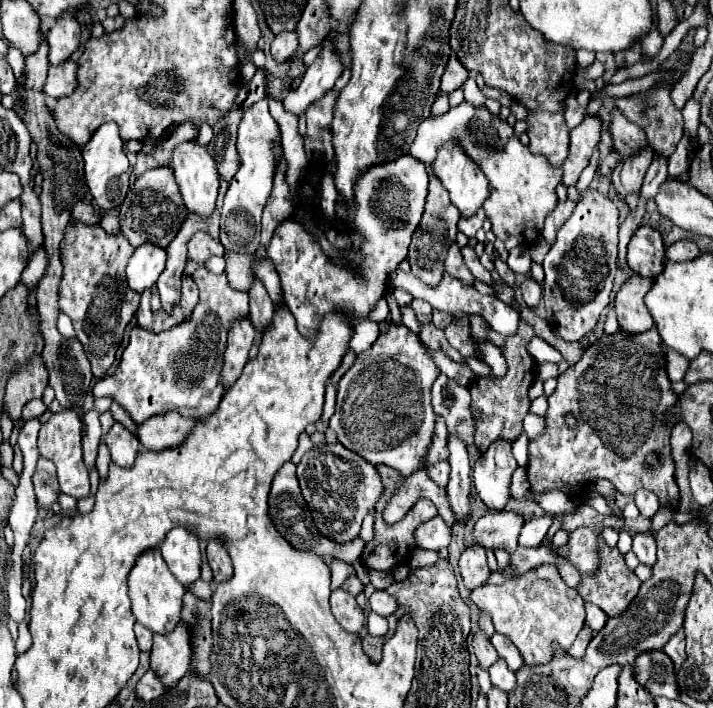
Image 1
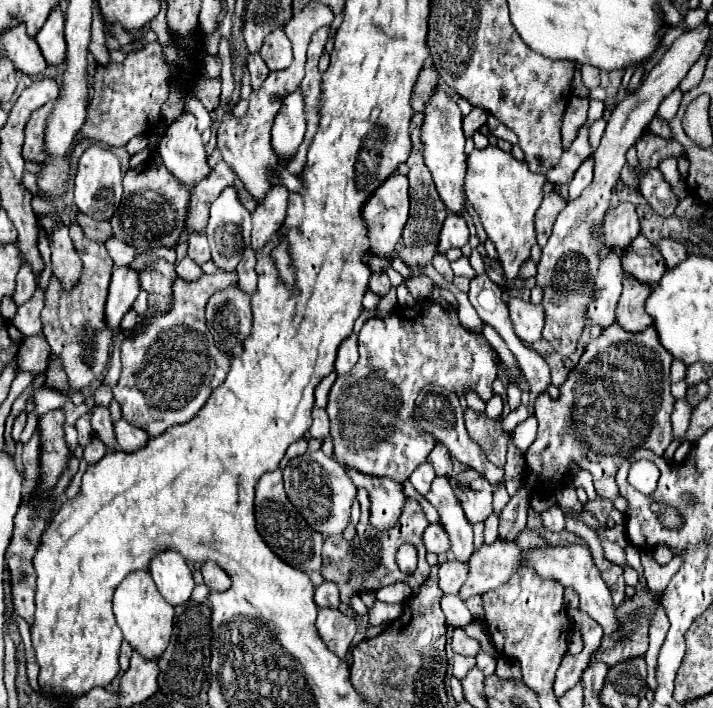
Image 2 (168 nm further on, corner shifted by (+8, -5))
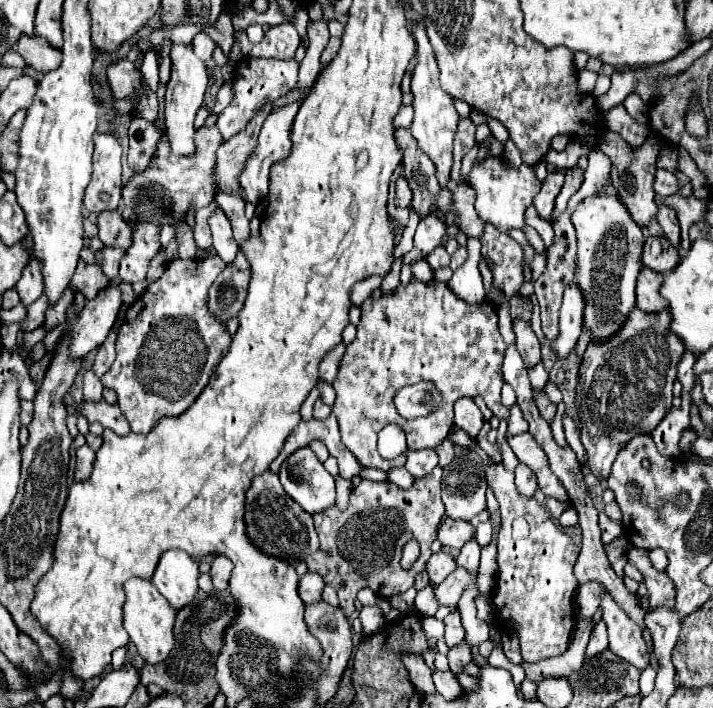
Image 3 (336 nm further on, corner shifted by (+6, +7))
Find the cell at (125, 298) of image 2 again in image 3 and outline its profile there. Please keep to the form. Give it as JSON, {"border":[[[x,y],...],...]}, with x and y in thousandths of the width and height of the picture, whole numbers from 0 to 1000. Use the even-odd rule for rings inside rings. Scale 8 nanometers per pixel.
{"border":[[[154,398],[146,410],[135,415],[132,424],[123,424],[112,441],[109,458],[101,466],[98,500],[101,506],[112,506],[137,492],[151,469],[157,466],[165,441],[171,432],[171,412],[163,398]]]}

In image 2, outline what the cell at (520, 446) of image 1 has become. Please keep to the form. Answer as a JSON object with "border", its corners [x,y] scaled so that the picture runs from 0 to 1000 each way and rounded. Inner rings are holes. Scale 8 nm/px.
{"border":[[[707,684],[701,686],[701,692],[698,695],[693,695],[691,701],[691,723],[701,729],[707,715],[714,709],[715,701],[711,694],[707,692]]]}

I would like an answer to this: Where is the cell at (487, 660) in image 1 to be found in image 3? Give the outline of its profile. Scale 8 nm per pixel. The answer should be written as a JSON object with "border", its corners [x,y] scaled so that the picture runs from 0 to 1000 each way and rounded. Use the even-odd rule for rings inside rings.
{"border":[[[637,864],[637,867],[626,870],[623,881],[626,881],[626,898],[623,898],[623,904],[626,904],[626,910],[628,910],[628,912],[637,912],[637,910],[651,907],[654,890],[648,887],[648,879],[645,879],[642,864]]]}

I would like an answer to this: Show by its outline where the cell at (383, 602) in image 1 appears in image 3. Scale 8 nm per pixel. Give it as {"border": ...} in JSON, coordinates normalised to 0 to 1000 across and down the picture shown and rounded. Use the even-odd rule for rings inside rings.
{"border":[[[511,856],[505,862],[505,876],[508,876],[508,887],[511,887],[513,898],[527,895],[541,881],[530,856]]]}

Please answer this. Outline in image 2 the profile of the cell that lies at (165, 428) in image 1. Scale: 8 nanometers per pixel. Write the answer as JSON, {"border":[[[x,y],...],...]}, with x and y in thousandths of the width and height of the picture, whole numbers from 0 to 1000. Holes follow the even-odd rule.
{"border":[[[165,593],[160,596],[160,616],[163,616],[163,624],[165,624],[165,633],[174,636],[174,638],[188,638],[188,636],[196,636],[205,624],[208,624],[208,616],[202,607],[180,599],[177,593]]]}

